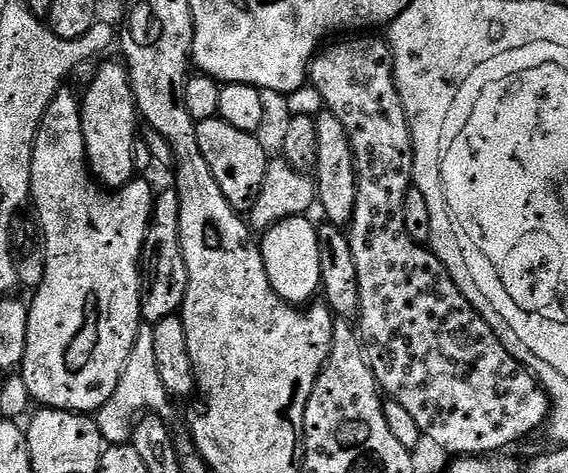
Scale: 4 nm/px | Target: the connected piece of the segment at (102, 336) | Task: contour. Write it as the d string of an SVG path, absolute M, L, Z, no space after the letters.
M61 90L56 97L48 103L44 117L41 118L37 128L37 134L32 142L32 190L31 203L36 203L36 212L40 215L40 228L44 231L44 277L42 282L34 290L36 296L28 304L28 333L26 334L25 356L22 365L22 375L26 386L30 390L33 401L37 405L46 408L61 408L67 412L82 412L95 414L114 394L118 386L120 376L124 372L124 364L136 344L136 338L140 335L142 321L140 319L140 251L144 245L148 222L152 217L152 201L154 191L141 178L133 178L125 188L105 190L92 179L88 162L84 158L84 139L82 138L82 118L80 117L80 100L72 92Z

